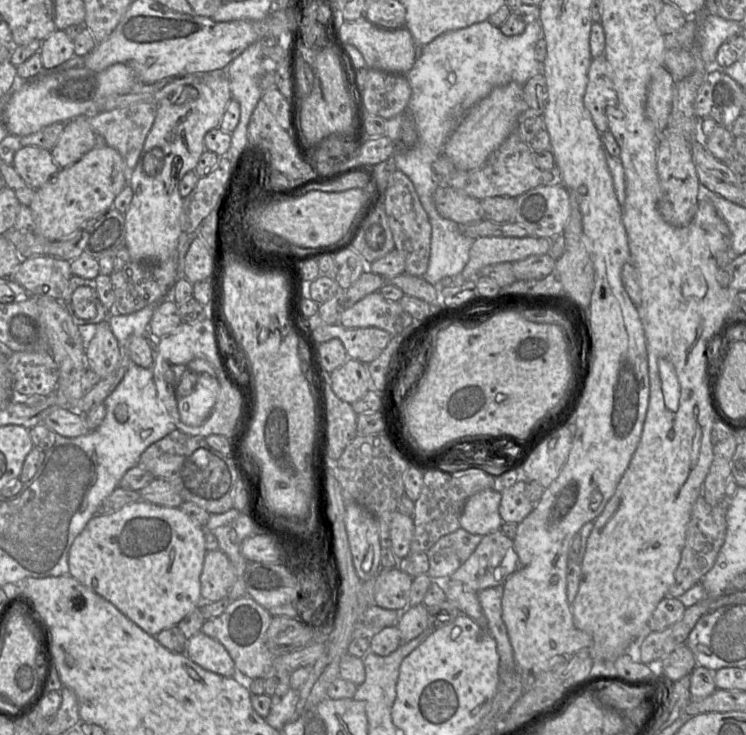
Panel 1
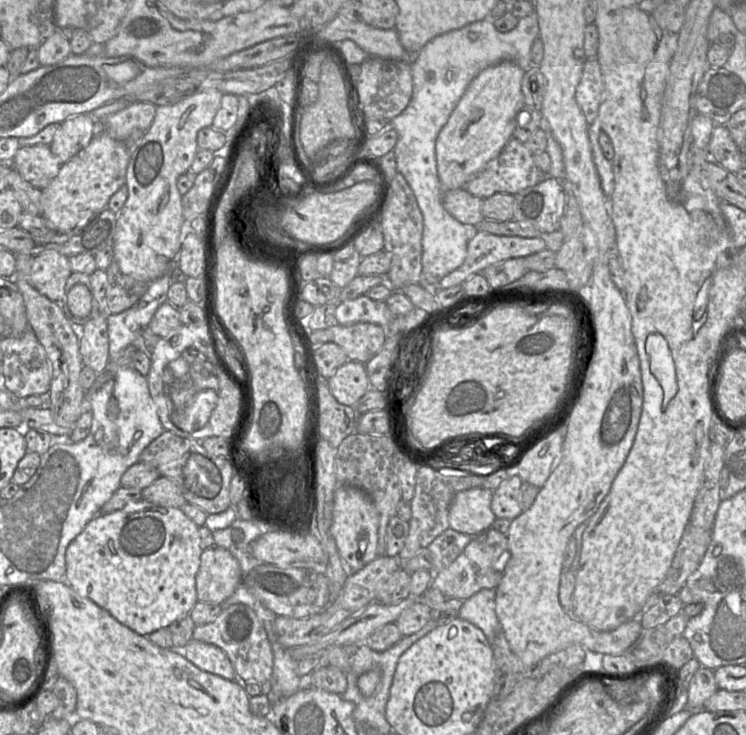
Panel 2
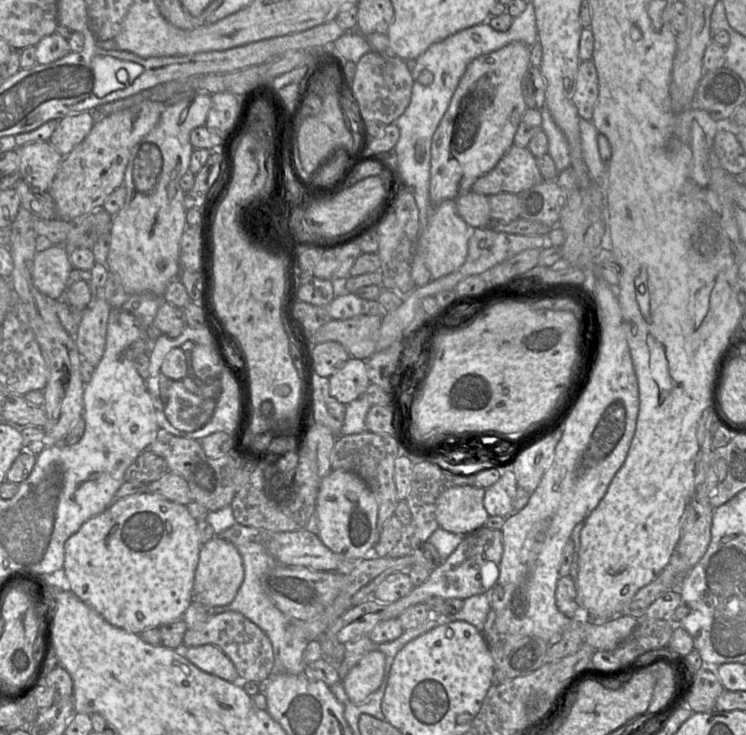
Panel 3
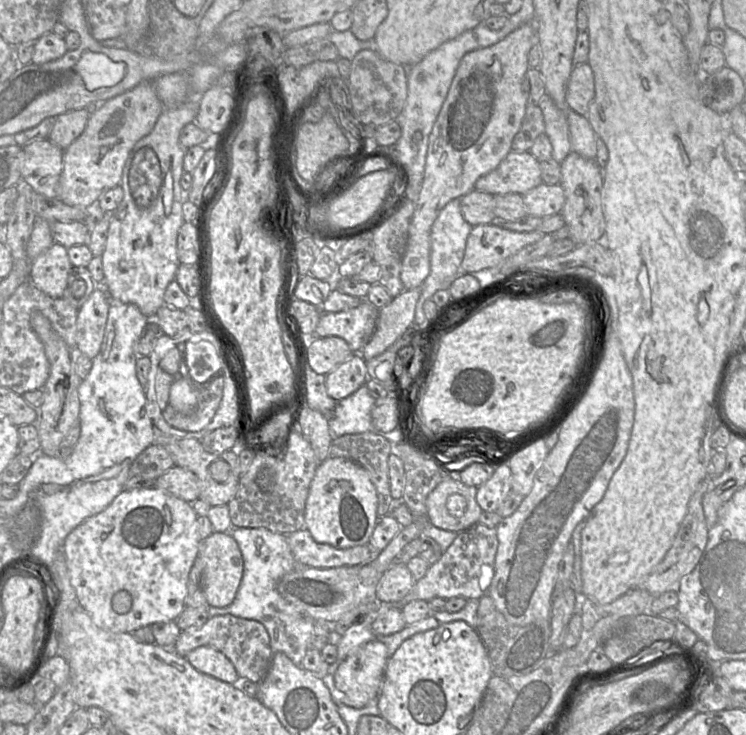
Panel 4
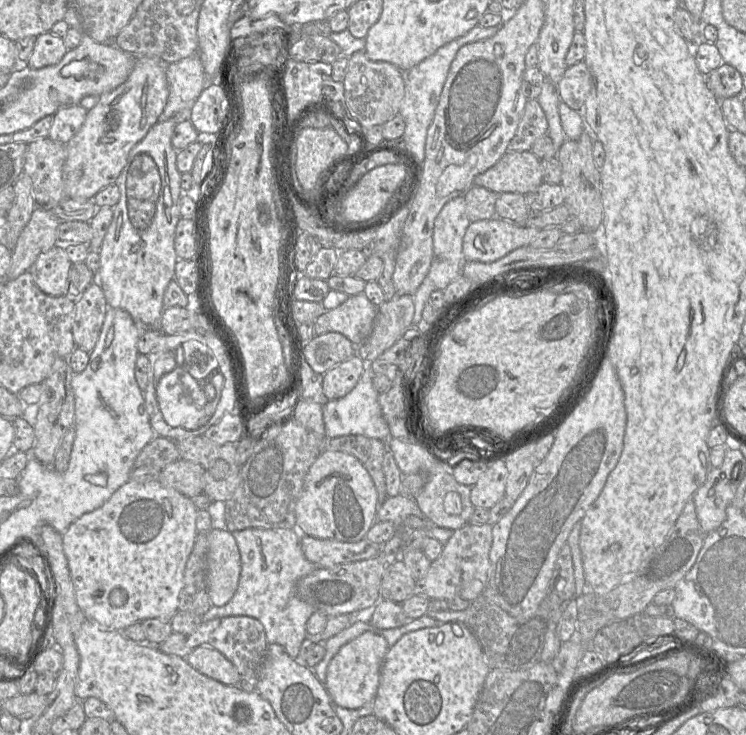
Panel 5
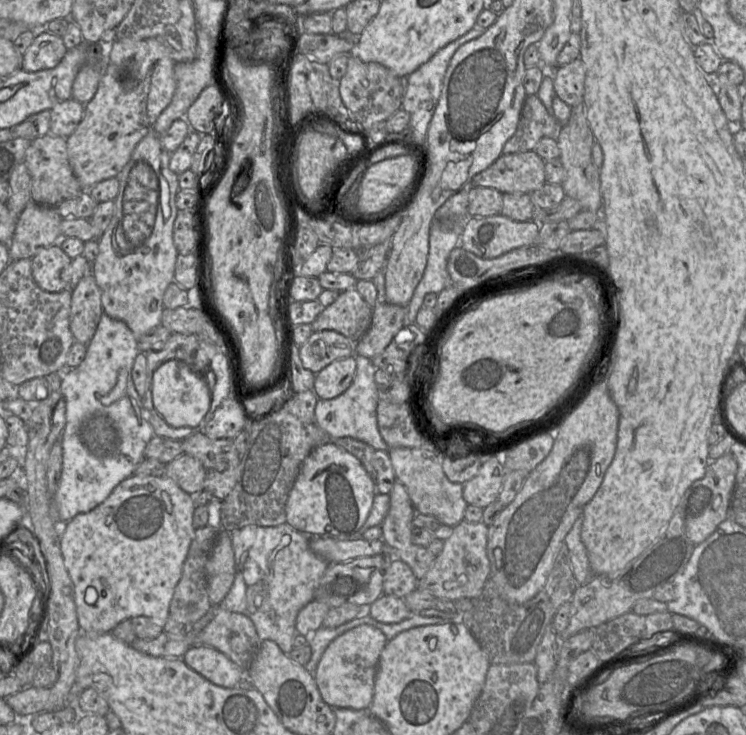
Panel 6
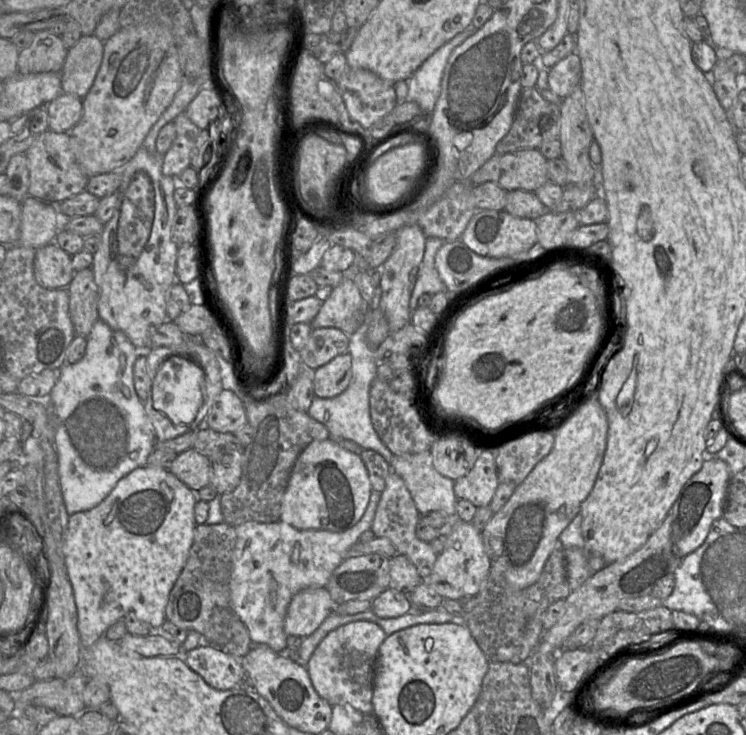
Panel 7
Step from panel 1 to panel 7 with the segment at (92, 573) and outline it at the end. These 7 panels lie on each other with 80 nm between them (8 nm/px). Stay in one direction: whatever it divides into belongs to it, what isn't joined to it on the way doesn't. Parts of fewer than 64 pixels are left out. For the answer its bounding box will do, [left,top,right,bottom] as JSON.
[63,466,197,649]

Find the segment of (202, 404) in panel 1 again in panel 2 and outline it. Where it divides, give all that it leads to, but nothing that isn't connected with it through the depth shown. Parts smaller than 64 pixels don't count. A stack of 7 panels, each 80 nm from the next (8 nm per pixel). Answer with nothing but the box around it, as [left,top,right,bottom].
[168,379,218,433]

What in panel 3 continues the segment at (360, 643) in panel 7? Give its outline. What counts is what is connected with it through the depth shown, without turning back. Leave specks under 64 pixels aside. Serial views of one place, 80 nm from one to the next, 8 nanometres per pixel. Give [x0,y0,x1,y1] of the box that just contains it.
[342,650,385,703]

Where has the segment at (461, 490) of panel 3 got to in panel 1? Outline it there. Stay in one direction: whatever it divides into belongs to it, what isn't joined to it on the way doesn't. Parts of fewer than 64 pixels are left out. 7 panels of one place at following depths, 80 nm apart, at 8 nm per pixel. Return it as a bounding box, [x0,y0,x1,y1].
[460,489,503,536]

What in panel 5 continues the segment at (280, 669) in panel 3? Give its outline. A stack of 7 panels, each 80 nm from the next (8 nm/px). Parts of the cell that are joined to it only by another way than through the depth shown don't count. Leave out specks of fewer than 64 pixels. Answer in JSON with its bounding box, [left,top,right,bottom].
[202,528,316,659]

